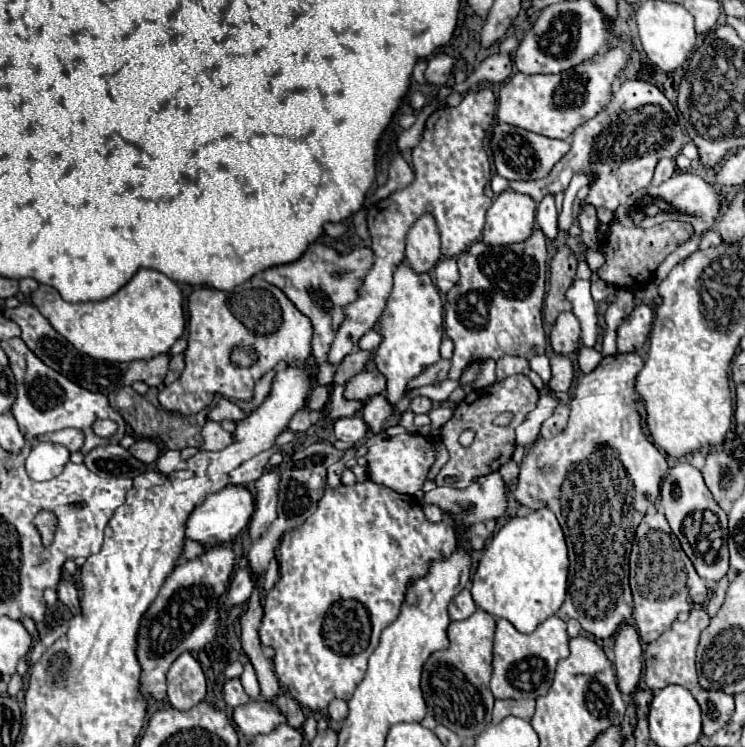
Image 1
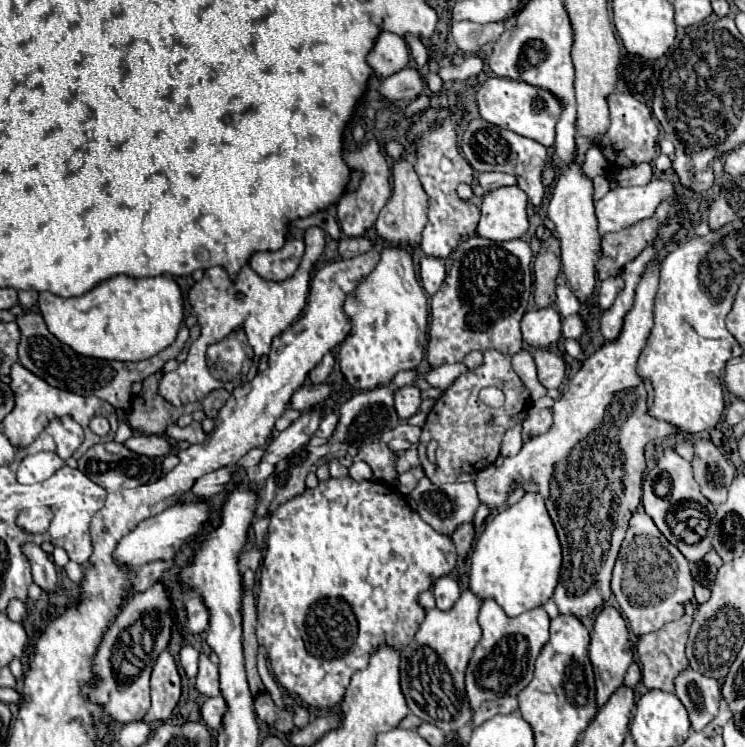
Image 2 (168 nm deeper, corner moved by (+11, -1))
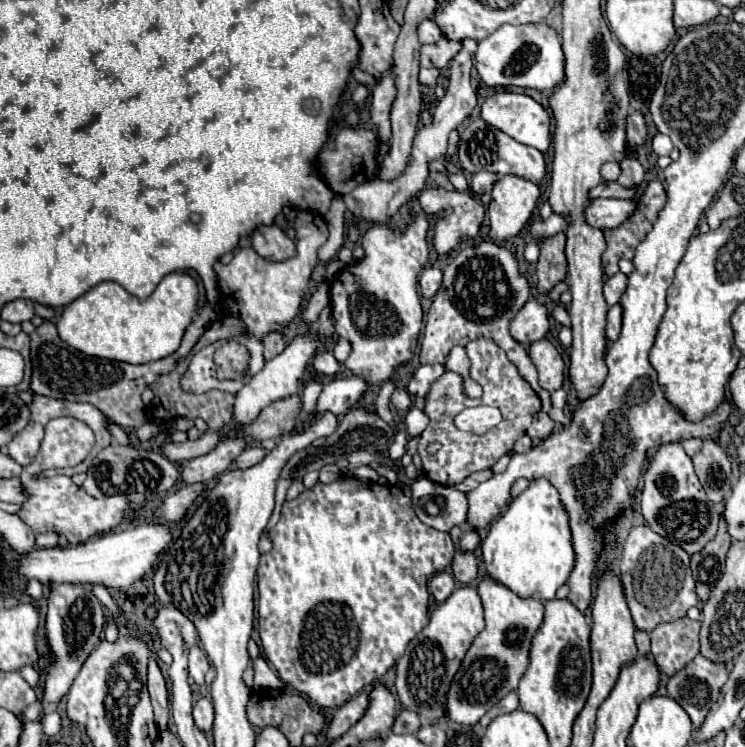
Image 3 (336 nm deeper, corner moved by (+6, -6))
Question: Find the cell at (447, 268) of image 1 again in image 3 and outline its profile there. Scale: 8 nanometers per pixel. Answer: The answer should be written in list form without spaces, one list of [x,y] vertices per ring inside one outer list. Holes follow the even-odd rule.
[[[427,267],[427,269],[423,269],[421,279],[419,279],[421,295],[427,297],[427,299],[435,297],[435,293],[437,293],[439,287],[441,287],[441,277],[443,277],[443,273],[441,273],[439,269],[435,269],[435,267]]]

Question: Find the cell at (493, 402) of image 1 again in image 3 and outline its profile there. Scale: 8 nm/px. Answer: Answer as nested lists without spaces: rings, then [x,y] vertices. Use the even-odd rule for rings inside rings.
[[[487,337],[469,341],[465,345],[467,357],[471,361],[471,377],[483,387],[483,397],[479,399],[467,399],[461,391],[461,375],[453,373],[453,371],[445,371],[429,389],[429,393],[425,395],[425,415],[431,419],[427,429],[421,433],[417,449],[423,461],[423,469],[425,475],[439,483],[439,485],[457,485],[461,483],[465,477],[469,477],[475,471],[483,471],[483,469],[491,469],[509,449],[513,449],[515,441],[525,435],[525,429],[531,425],[531,417],[535,413],[541,411],[541,401],[539,397],[533,393],[533,389],[529,385],[525,385],[525,379],[521,379],[521,375],[517,373],[515,365],[507,359],[505,351]],[[475,405],[493,405],[501,411],[503,415],[503,423],[495,429],[495,431],[487,431],[483,435],[475,435],[475,433],[465,433],[459,431],[453,425],[453,417],[467,407],[475,407]],[[429,443],[441,443],[441,449],[437,453],[427,453],[427,445]]]

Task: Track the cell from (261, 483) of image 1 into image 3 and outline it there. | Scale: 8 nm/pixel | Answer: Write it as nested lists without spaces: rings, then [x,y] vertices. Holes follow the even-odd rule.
[[[361,375],[351,377],[335,377],[329,381],[319,399],[317,399],[317,415],[323,411],[331,411],[335,415],[347,413],[351,407],[357,405],[357,401],[363,397],[363,393],[369,389],[369,383]]]

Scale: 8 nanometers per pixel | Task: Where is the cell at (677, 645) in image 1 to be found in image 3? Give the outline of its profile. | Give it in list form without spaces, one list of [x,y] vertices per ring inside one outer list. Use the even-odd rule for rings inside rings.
[[[681,617],[651,631],[651,655],[667,677],[673,677],[699,653],[699,629],[699,621]]]

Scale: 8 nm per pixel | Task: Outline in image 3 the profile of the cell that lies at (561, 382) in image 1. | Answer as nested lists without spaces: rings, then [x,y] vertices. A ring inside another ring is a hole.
[[[541,339],[531,343],[529,357],[539,373],[539,385],[547,391],[563,387],[563,359],[551,341]]]

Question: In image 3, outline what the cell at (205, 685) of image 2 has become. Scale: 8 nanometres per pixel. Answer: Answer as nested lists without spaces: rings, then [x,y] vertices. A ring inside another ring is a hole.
[[[195,645],[189,649],[189,675],[195,679],[197,685],[205,685],[205,673],[209,671],[209,659],[205,653]]]

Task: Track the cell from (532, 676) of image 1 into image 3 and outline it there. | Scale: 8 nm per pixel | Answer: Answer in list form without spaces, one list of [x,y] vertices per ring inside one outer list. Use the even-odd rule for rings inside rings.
[[[487,573],[481,577],[477,591],[485,607],[485,629],[473,639],[469,651],[465,653],[459,671],[455,673],[447,689],[445,701],[445,721],[461,725],[479,723],[479,719],[485,715],[485,711],[491,709],[491,705],[505,697],[505,693],[517,689],[521,673],[525,673],[529,665],[529,645],[533,633],[539,629],[545,611],[541,601],[533,597],[521,599],[517,593],[513,593],[509,587],[501,585]]]

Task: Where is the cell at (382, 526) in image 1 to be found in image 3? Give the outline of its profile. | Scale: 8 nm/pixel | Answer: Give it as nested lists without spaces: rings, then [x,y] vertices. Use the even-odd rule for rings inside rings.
[[[343,475],[331,485],[317,483],[315,487],[303,491],[297,499],[285,501],[281,509],[279,523],[269,531],[269,537],[273,541],[273,549],[261,557],[259,569],[257,569],[257,589],[259,589],[259,603],[257,603],[257,623],[259,623],[259,637],[263,645],[263,653],[267,661],[277,669],[281,681],[293,685],[299,693],[305,693],[313,703],[325,709],[337,709],[363,689],[369,689],[377,679],[381,679],[405,653],[407,643],[427,625],[427,601],[429,601],[429,589],[427,579],[435,575],[437,571],[445,571],[453,561],[453,541],[449,533],[437,531],[433,527],[423,525],[417,521],[417,515],[411,507],[411,499],[401,493],[397,485],[379,485],[379,483],[361,483],[353,475]],[[421,563],[423,577],[411,577],[411,565]]]

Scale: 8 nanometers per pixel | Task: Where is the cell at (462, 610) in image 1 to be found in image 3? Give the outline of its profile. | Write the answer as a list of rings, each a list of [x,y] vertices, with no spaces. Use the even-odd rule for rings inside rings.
[[[447,571],[435,573],[431,577],[431,581],[429,581],[429,591],[433,593],[437,603],[445,601],[445,597],[449,597],[449,593],[453,593],[453,589],[455,589],[455,579]]]

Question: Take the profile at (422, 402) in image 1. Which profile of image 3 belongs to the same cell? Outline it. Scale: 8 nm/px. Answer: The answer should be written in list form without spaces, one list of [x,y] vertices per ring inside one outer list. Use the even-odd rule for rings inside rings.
[[[395,389],[393,395],[391,395],[391,403],[397,407],[397,411],[407,411],[411,407],[411,397],[407,391],[401,391],[401,389]]]

